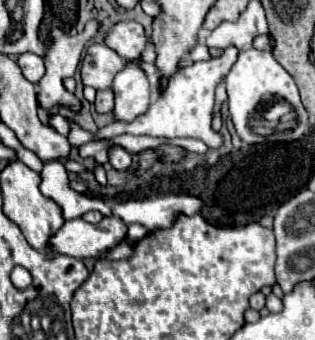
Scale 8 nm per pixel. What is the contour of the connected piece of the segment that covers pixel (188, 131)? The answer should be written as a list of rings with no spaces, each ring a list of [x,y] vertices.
[[[229,46],[223,52],[223,56],[219,56],[219,58],[211,58],[209,62],[195,62],[189,68],[177,70],[169,78],[169,82],[161,94],[159,94],[159,88],[153,92],[149,110],[131,122],[115,120],[113,124],[97,130],[95,134],[85,132],[77,124],[71,122],[71,132],[69,132],[71,146],[81,146],[81,144],[87,144],[87,142],[93,142],[99,138],[115,138],[119,134],[133,134],[133,136],[145,134],[145,136],[161,136],[161,138],[199,138],[207,146],[215,146],[217,134],[211,128],[211,116],[213,116],[213,108],[215,108],[215,86],[227,76],[227,72],[231,70],[231,66],[237,60],[237,54],[239,54],[239,48]]]

